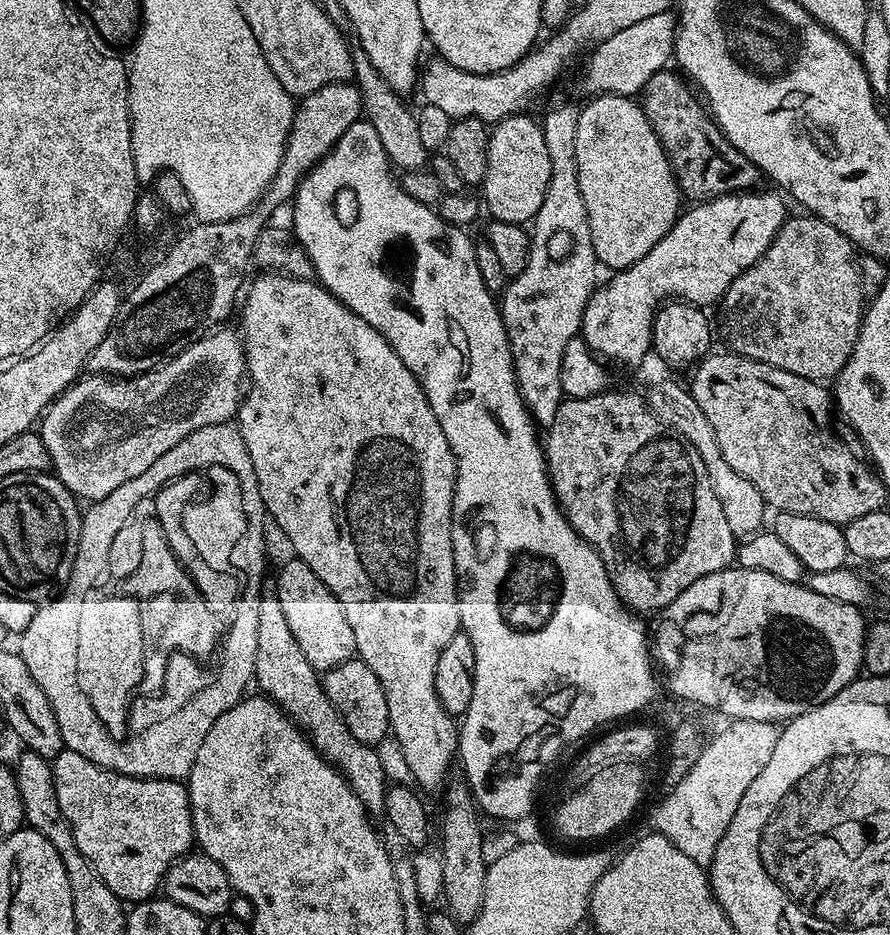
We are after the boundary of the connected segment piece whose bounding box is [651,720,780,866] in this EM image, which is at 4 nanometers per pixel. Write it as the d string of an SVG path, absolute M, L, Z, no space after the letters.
M728 720L725 728L716 737L704 745L702 754L690 774L682 782L667 789L664 797L652 808L651 831L657 836L665 836L686 858L694 858L702 866L712 863L714 850L730 826L730 818L738 811L738 802L742 794L750 790L750 782L758 778L758 773L772 757L774 742L778 742L780 733L776 724L754 722L753 720Z

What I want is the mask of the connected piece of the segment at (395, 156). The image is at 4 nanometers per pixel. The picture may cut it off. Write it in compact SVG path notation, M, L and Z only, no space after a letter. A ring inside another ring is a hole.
M359 42L349 45L351 50L351 62L353 79L363 99L363 115L371 122L374 130L381 139L382 148L397 169L401 171L421 170L429 161L430 151L422 138L420 126L413 112L406 106L405 100L399 93L393 91L392 87L385 82L385 79L374 69L374 64L366 55L366 50Z

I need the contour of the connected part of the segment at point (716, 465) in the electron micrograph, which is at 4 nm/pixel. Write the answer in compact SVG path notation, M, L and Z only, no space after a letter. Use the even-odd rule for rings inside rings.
M664 380L661 384L652 384L646 391L648 407L675 435L685 439L706 462L706 470L710 474L710 486L714 486L714 494L718 494L718 502L722 502L722 514L726 514L726 522L730 522L730 530L738 538L753 536L755 532L765 527L764 511L766 505L758 486L754 482L746 482L738 470L730 468L730 462L722 458L722 450L718 450L718 442L714 438L714 429L710 426L710 418L702 414L698 402L694 402L691 391L672 380ZM669 424L669 425L668 425Z

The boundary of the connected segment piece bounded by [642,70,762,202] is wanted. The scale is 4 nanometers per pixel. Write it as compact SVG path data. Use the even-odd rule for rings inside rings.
M672 70L655 72L642 93L642 107L660 145L668 153L681 193L687 199L689 196L689 201L712 200L715 196L729 196L731 192L757 187L756 179L762 176L760 169L724 137L724 131L716 125L683 75Z

